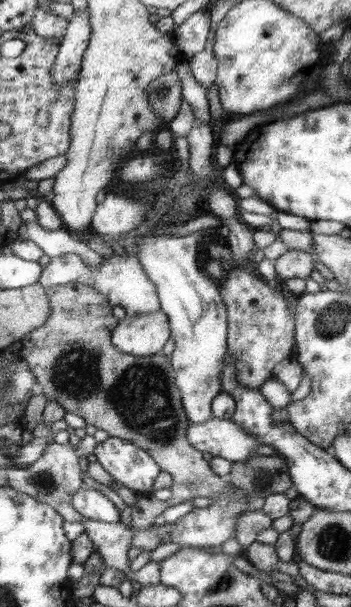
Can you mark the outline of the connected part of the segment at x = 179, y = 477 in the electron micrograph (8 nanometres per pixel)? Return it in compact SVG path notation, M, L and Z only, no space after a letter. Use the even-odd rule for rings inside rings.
M71 285L53 286L46 288L49 296L49 317L37 329L30 331L20 340L17 349L18 357L22 358L36 376L37 388L44 392L47 400L56 400L67 413L73 413L97 429L103 429L111 437L123 438L125 441L137 444L152 455L159 464L161 472L172 476L172 496L167 505L177 505L189 502L196 497L213 497L219 499L221 495L229 494L234 487L226 478L216 475L203 457L203 452L195 449L187 441L187 427L189 420L181 404L181 393L174 383L174 372L169 357L156 354L148 357L136 357L117 350L112 343L112 331L120 322L112 312L112 305L105 295L91 286ZM145 393L157 393L154 405L145 403Z

